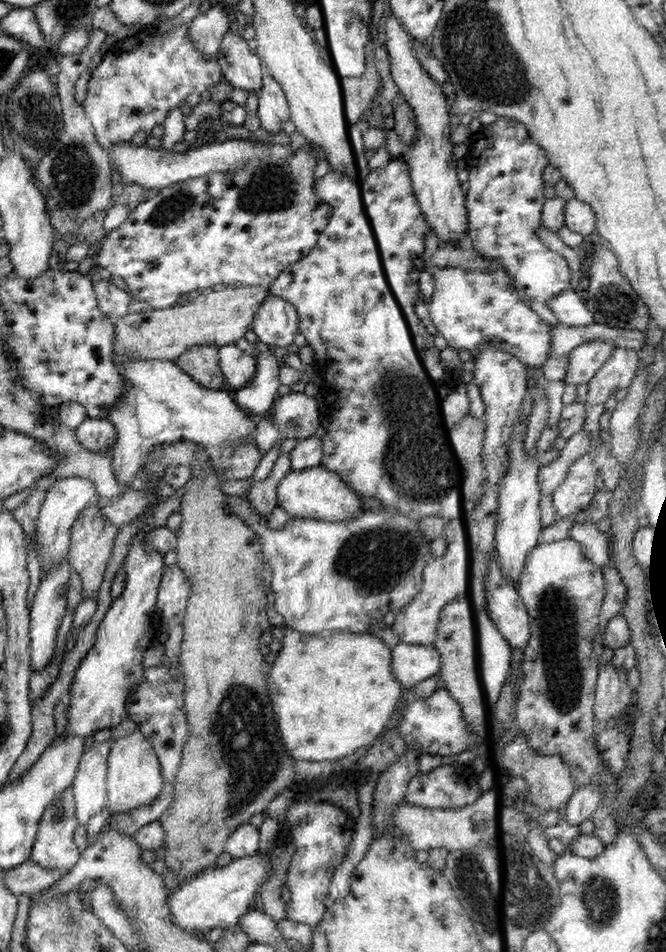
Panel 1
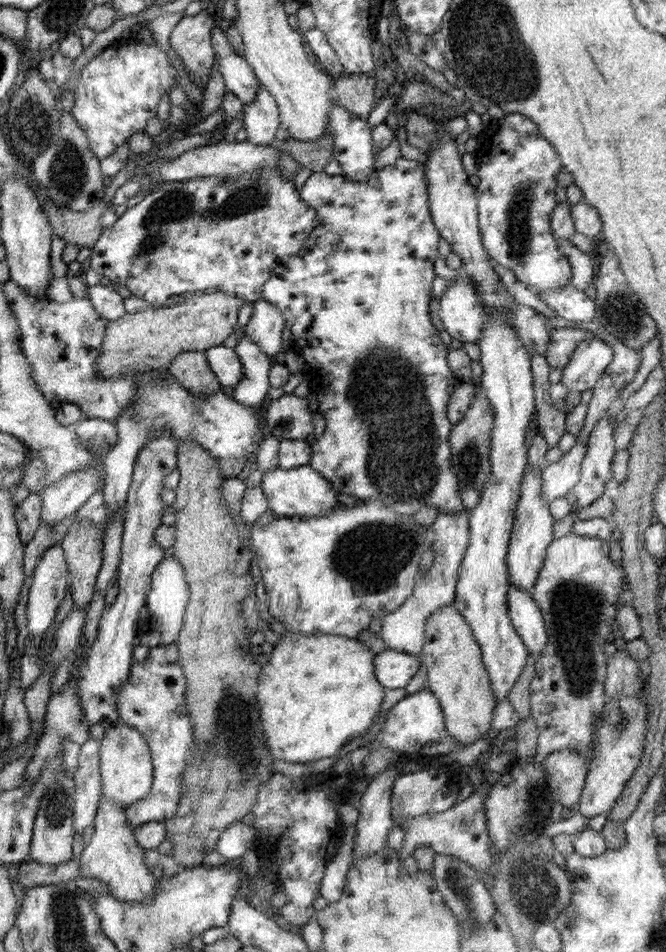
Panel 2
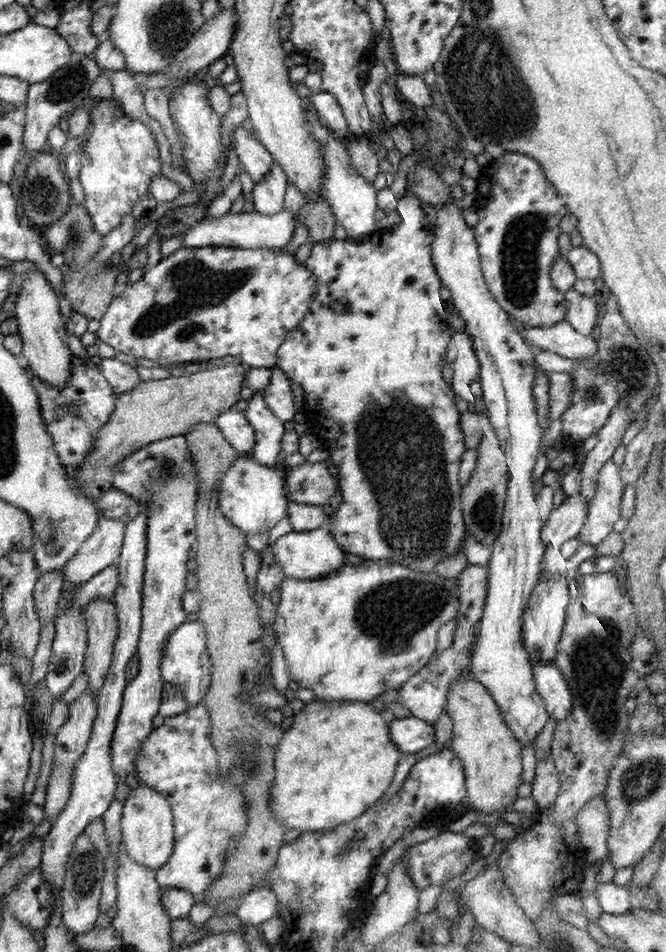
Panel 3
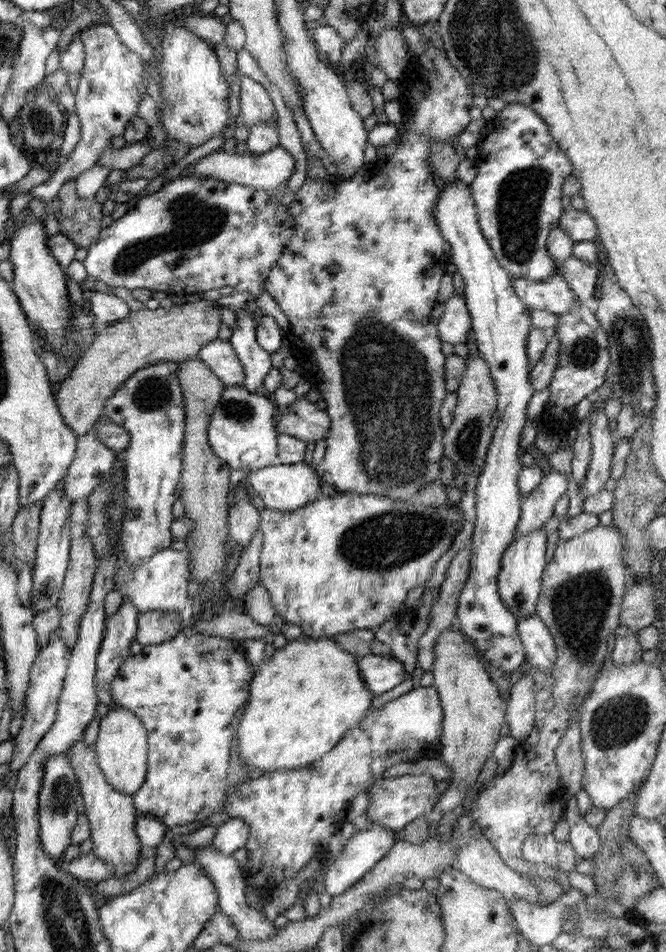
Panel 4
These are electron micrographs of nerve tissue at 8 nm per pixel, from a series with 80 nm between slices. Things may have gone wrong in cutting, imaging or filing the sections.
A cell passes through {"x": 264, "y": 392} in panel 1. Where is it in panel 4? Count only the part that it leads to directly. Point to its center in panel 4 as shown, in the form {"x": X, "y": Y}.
{"x": 257, "y": 362}

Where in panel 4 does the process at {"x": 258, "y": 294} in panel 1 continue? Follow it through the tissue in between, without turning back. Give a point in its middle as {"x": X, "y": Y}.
{"x": 173, "y": 333}

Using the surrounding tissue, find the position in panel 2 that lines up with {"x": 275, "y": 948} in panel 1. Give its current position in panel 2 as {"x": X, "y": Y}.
{"x": 269, "y": 949}

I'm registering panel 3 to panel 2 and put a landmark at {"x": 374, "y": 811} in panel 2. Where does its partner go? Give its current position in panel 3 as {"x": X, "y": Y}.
{"x": 400, "y": 874}

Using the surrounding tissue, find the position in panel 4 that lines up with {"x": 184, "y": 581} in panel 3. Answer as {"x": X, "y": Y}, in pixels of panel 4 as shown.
{"x": 166, "y": 512}

